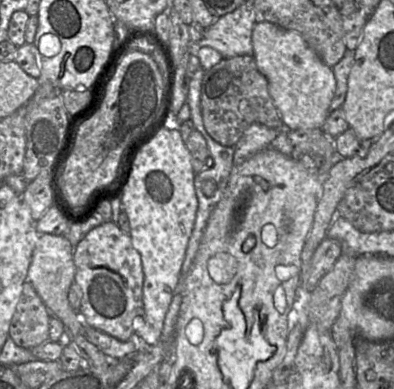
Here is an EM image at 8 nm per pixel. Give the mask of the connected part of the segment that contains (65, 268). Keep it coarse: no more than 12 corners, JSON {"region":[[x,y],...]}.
{"region":[[35,233],[27,272],[51,315],[71,336],[84,317],[68,301],[73,249],[64,235]]}

